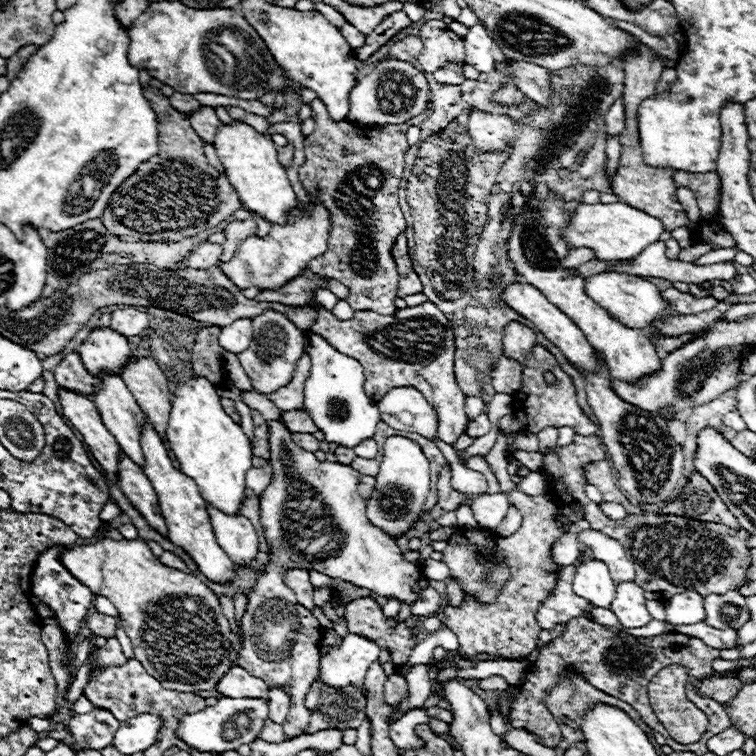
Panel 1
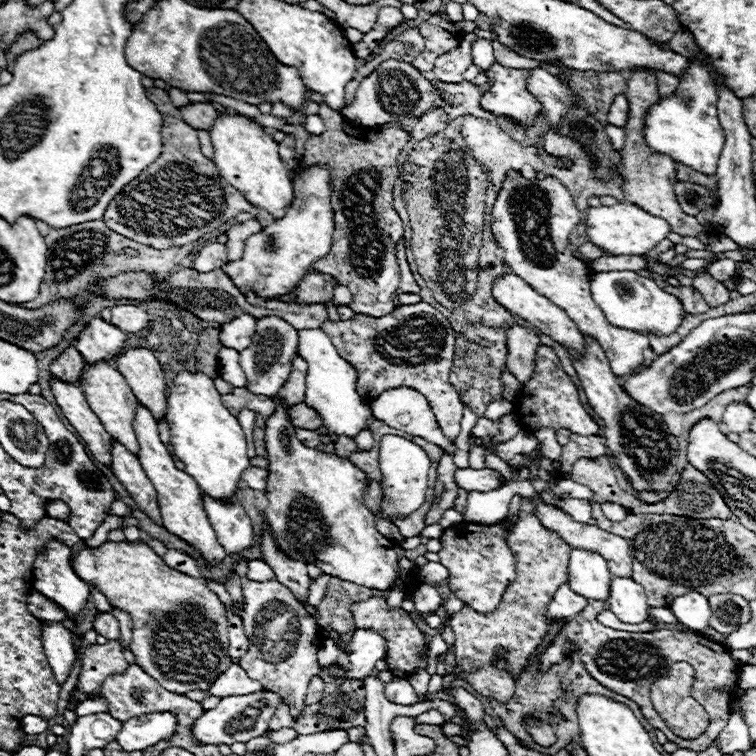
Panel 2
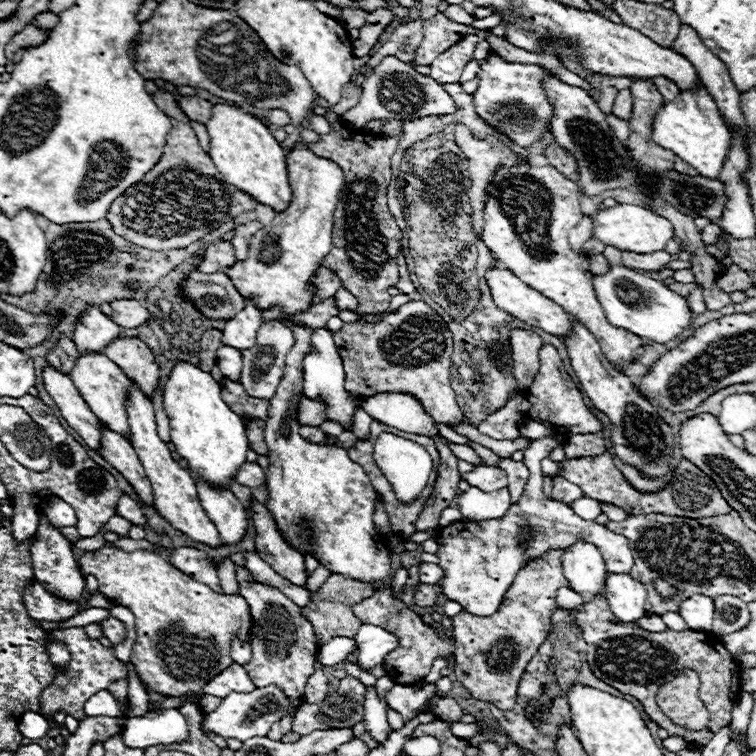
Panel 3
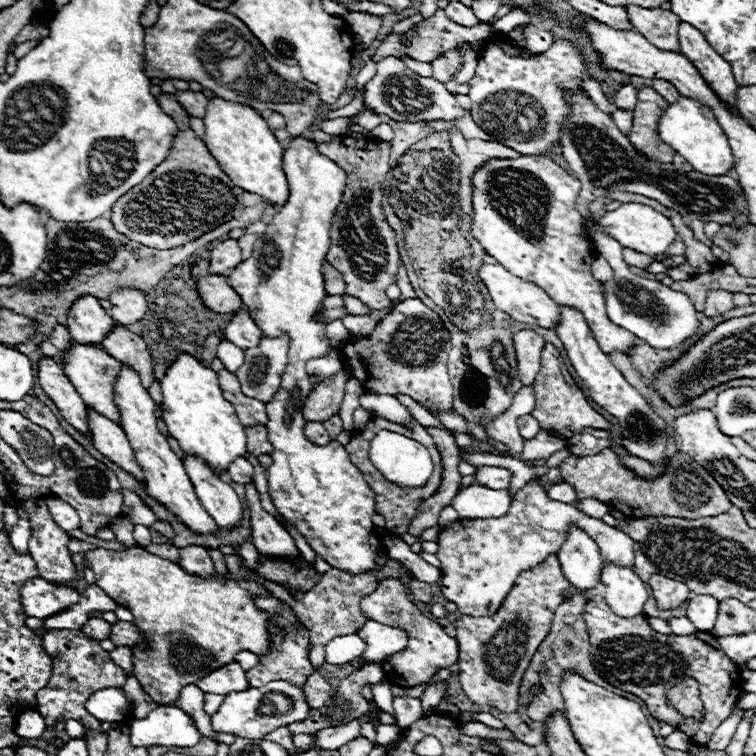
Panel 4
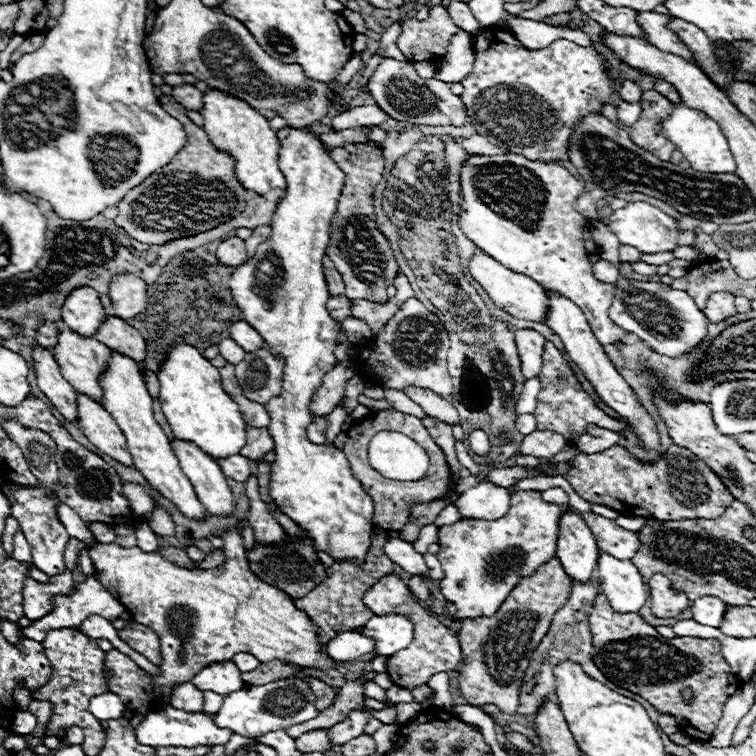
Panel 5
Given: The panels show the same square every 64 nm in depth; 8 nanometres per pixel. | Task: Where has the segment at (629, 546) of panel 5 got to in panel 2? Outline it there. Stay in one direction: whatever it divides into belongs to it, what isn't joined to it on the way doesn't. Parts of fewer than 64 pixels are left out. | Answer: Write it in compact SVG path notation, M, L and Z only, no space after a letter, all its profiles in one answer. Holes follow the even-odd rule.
M540 504L536 514L540 514L540 522L544 522L544 526L548 526L550 530L556 530L560 534L560 538L572 546L572 548L582 548L582 550L590 550L590 552L596 552L600 554L606 564L608 564L608 570L612 574L612 578L632 578L632 556L630 556L630 550L628 550L628 544L624 542L624 538L620 536L614 536L614 534L608 534L604 530L600 530L598 526L590 526L590 524L580 524L580 522L574 522L566 512L550 506L550 504ZM460 522L450 526L440 536L442 550L440 564L444 564L450 572L448 588L468 606L478 612L492 612L508 584L514 580L514 558L512 552L506 548L506 538L510 528L496 524L496 526L480 526L470 522Z

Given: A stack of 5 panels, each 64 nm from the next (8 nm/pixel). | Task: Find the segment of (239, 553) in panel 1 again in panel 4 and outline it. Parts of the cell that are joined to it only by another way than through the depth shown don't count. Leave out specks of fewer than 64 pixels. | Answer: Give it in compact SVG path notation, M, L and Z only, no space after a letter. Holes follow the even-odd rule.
M186 456L184 468L196 486L196 494L204 510L208 510L222 530L232 530L242 524L242 502L230 484L226 484L218 474L212 474L212 470L208 470L200 458Z

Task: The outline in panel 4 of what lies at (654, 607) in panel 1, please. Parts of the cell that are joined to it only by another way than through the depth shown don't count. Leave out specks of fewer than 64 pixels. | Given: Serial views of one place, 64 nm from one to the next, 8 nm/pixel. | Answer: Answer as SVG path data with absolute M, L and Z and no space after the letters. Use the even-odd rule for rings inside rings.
M672 616L666 624L672 628L674 634L680 634L680 636L686 636L686 634L694 634L694 632L698 632L696 628L692 628L692 624L688 622L688 618L684 618L684 616L682 616L682 618Z

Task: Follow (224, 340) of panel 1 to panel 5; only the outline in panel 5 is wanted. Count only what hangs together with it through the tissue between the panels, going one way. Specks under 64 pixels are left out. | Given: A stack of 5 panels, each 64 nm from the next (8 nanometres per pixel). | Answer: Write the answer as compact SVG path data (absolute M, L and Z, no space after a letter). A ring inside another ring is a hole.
M238 320L232 322L230 326L230 338L242 348L242 350L256 350L264 344L264 340L260 338L260 334L246 322L246 320Z

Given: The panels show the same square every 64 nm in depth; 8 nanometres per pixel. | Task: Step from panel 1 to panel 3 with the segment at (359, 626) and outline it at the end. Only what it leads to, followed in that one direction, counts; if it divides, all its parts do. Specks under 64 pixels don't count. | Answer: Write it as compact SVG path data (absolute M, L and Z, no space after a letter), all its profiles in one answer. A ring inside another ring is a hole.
M382 588L376 594L372 594L372 598L366 598L362 602L358 602L352 610L356 614L356 618L360 618L362 624L372 624L372 626L380 626L392 634L398 636L400 646L396 650L392 650L386 660L384 660L384 668L386 674L398 682L398 684L412 684L416 680L422 680L428 672L432 662L438 656L448 656L452 658L452 650L454 650L454 642L436 636L436 632L432 628L428 628L418 614L414 614L410 608L404 610L408 606L402 604L402 600L396 600L392 596L392 588Z

